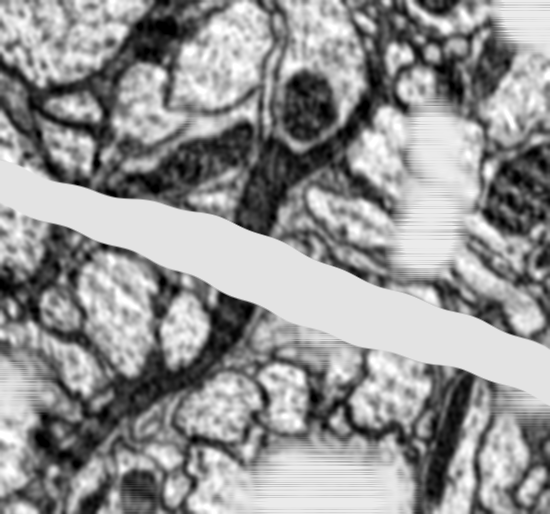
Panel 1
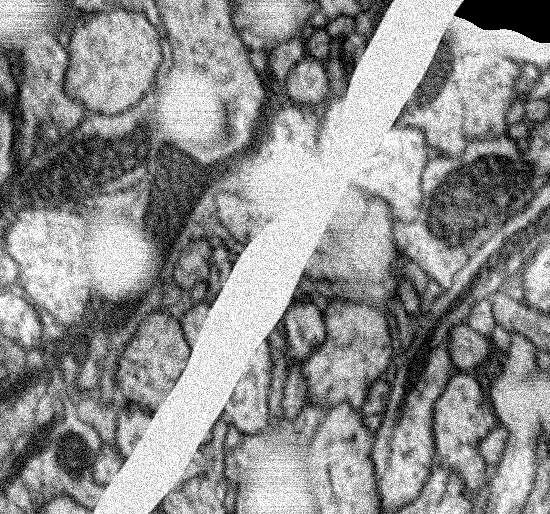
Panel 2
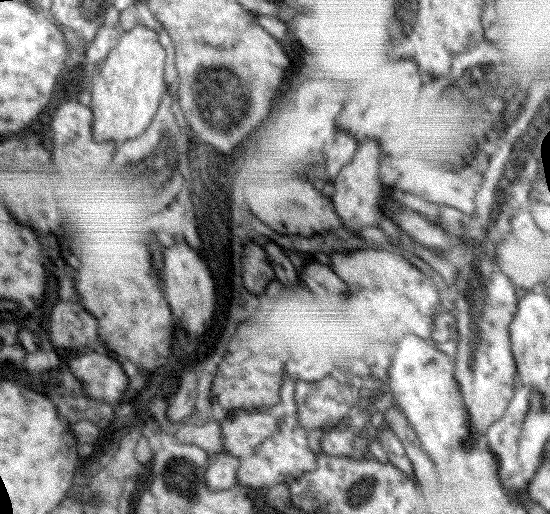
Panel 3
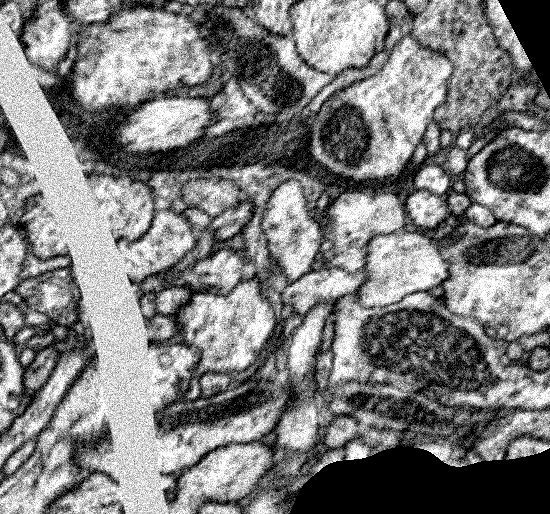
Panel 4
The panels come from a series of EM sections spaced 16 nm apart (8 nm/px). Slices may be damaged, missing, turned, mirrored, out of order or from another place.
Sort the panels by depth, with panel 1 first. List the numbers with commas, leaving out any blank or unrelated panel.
1, 4, 3, 2

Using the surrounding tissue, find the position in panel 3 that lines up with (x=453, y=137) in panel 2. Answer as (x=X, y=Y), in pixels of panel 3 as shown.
(x=440, y=55)

